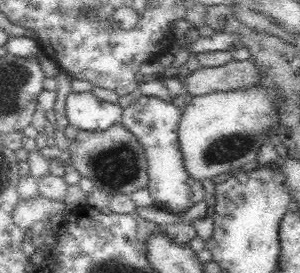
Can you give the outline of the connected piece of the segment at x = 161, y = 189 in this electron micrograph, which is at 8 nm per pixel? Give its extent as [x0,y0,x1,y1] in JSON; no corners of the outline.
[121,94,204,213]

